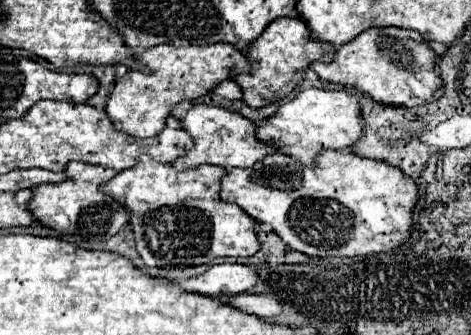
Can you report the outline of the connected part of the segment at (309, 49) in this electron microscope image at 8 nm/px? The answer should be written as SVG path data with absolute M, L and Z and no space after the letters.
M283 16L273 20L265 32L251 42L245 50L243 50L245 58L251 64L251 70L247 74L241 74L235 78L235 82L241 86L243 90L243 102L251 108L259 108L269 104L271 100L283 98L285 94L289 94L299 82L301 82L301 72L315 60L319 62L331 62L335 48L333 44L327 42L317 42L309 36L309 28L305 26L305 22L301 22L299 16Z

